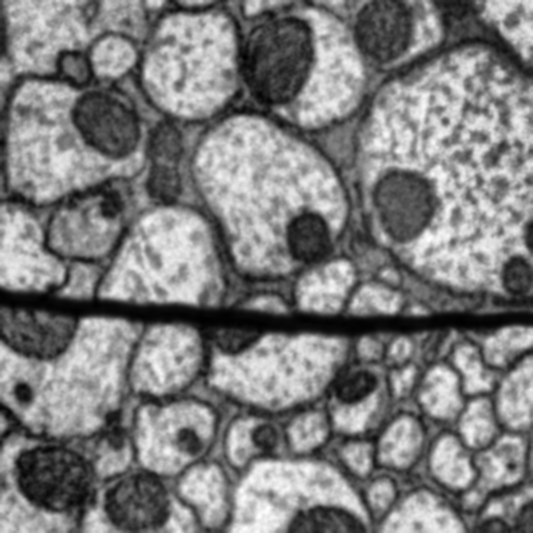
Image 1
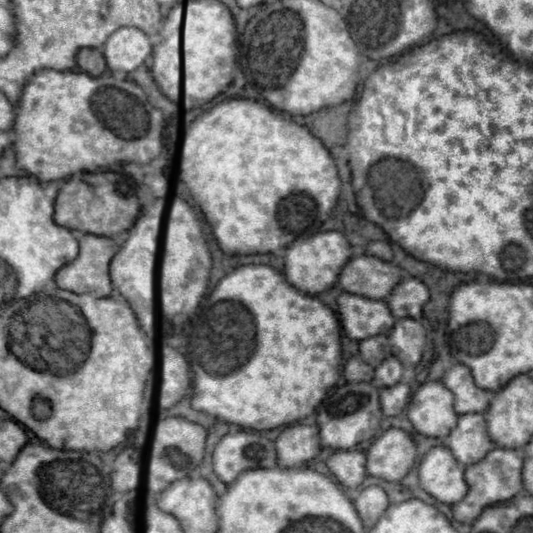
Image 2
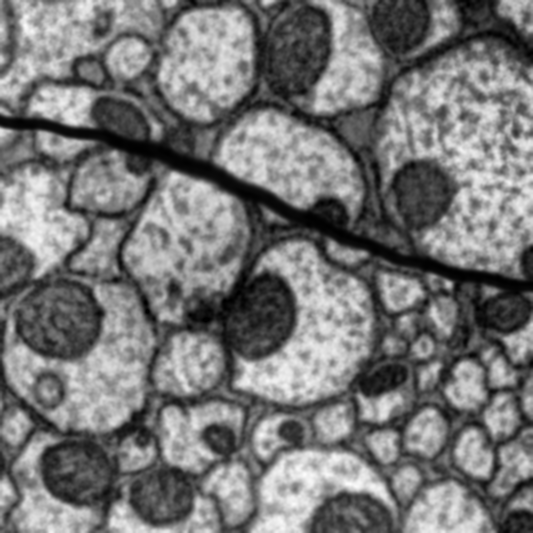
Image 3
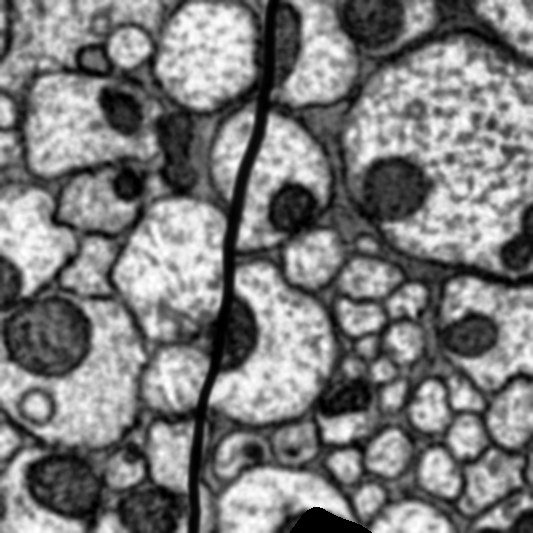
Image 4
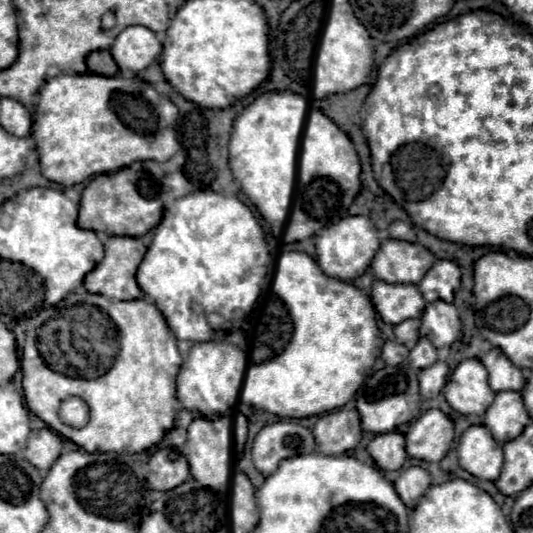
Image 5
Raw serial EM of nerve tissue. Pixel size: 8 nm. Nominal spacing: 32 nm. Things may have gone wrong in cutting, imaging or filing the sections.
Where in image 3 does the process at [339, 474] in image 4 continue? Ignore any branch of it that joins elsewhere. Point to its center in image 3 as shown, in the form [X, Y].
[385, 443]

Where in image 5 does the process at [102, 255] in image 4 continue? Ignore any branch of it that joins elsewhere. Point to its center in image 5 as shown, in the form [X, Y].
[114, 278]

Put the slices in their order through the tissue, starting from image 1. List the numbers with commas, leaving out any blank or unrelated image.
1, 2, 3, 5, 4

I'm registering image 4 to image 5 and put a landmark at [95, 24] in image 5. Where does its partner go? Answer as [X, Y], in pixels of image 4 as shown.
[89, 22]

